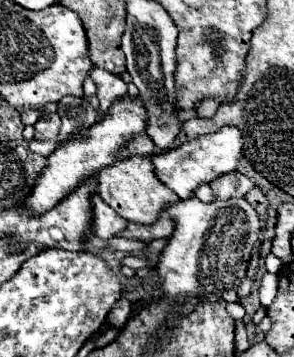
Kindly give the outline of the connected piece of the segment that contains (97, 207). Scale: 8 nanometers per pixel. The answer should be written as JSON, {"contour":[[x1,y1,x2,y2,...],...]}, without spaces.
{"contour":[[92,192,92,234,100,238,112,238,122,228,126,228,126,220,120,218,104,200,98,196,98,192]]}

